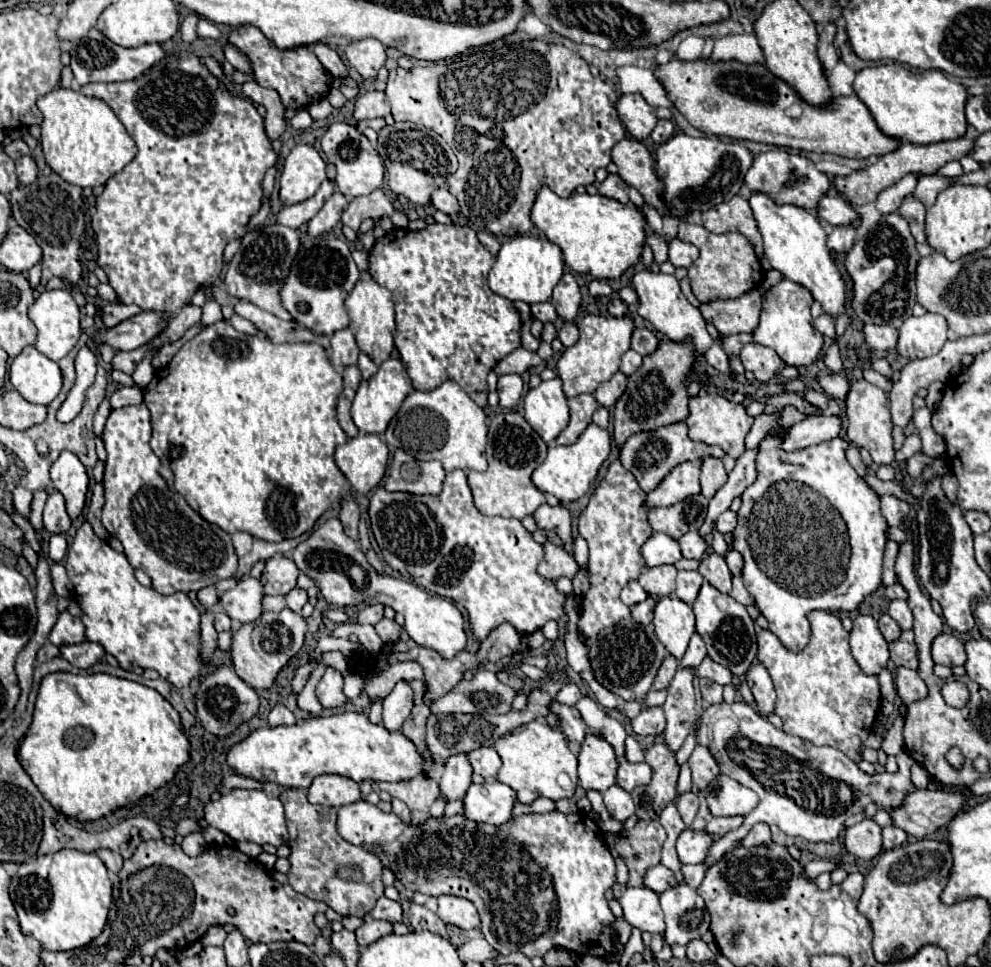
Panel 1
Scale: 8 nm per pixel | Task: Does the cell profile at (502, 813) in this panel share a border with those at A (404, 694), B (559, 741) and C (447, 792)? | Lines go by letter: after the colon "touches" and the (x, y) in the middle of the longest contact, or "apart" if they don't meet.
A: apart
B: touches (508, 786)
C: touches (467, 790)

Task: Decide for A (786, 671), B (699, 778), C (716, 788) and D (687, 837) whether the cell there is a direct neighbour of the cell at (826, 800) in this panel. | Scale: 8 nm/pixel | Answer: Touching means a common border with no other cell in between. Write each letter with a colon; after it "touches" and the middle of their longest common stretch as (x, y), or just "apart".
A: touches (819, 745)
B: touches (712, 755)
C: touches (744, 786)
D: touches (708, 849)

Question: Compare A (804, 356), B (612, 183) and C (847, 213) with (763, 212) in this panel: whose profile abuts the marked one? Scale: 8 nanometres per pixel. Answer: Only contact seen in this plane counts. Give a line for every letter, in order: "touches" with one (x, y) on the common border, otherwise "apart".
A: touches (800, 284)
B: apart
C: touches (819, 218)

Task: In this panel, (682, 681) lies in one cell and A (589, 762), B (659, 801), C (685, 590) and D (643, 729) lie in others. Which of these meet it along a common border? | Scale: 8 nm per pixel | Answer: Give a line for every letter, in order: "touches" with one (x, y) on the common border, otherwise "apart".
A: apart
B: touches (668, 748)
C: apart
D: touches (665, 719)

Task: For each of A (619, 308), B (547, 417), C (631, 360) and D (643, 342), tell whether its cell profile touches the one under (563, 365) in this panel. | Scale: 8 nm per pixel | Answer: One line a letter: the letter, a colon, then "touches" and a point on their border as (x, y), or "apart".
A: touches (617, 316)
B: touches (561, 386)
C: touches (620, 358)
D: touches (630, 337)

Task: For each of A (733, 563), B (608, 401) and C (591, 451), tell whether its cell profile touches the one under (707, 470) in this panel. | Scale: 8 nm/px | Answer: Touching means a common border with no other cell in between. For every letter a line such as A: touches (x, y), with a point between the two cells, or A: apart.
A: apart
B: apart
C: apart

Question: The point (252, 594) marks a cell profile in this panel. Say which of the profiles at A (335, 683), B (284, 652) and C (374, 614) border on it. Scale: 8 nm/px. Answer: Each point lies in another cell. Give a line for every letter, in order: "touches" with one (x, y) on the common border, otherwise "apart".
A: apart
B: touches (252, 621)
C: apart

